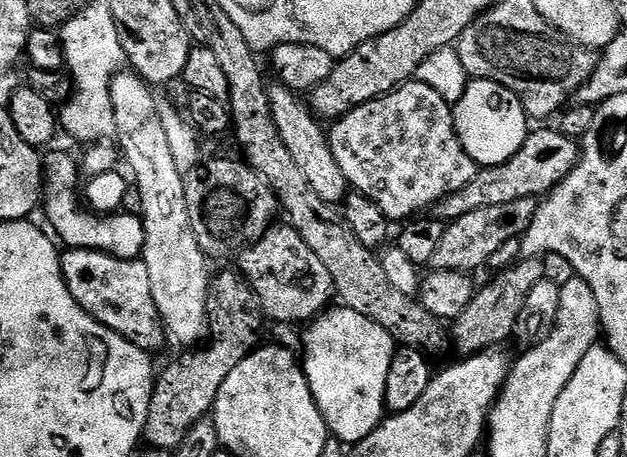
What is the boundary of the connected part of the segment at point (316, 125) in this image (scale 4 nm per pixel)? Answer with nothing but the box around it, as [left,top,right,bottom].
[268,85,351,205]

